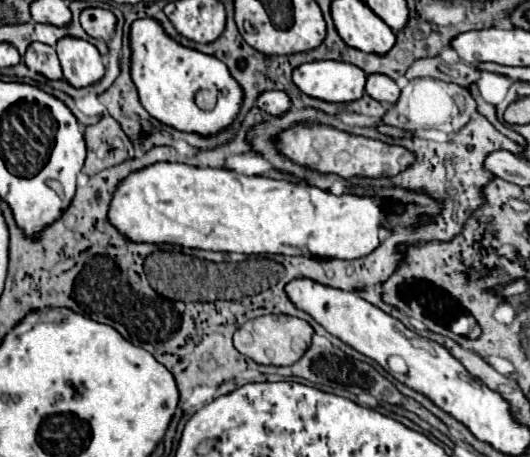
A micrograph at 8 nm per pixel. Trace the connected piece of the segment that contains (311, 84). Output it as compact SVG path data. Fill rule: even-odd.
M313 60L293 70L297 88L325 102L351 102L365 92L365 72L355 64L337 60Z

